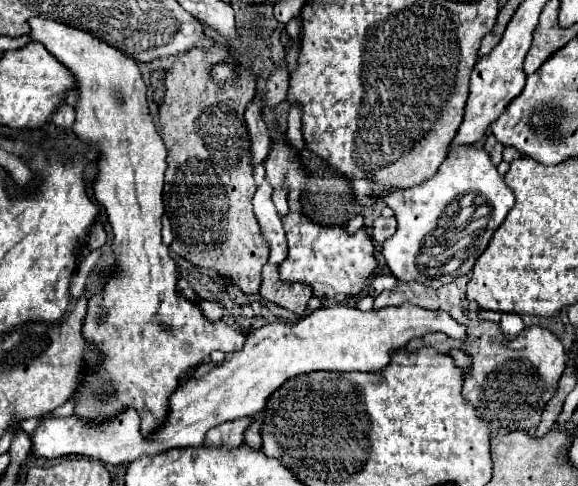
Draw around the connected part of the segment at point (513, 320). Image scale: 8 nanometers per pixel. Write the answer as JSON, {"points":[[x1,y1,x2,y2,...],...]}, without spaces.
{"points":[[502,313,502,321,500,321,500,327,502,327,502,333,508,341,516,339,520,335,520,331,524,329,524,323,522,323,522,317,520,315,514,315,514,313]]}

